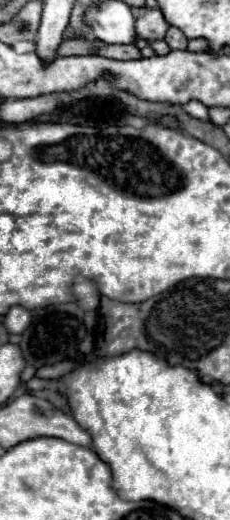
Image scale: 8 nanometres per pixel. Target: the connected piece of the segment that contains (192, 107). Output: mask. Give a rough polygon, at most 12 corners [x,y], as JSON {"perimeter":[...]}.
{"perimeter":[[189,101],[183,109],[201,121],[209,121],[209,109],[199,101]]}

